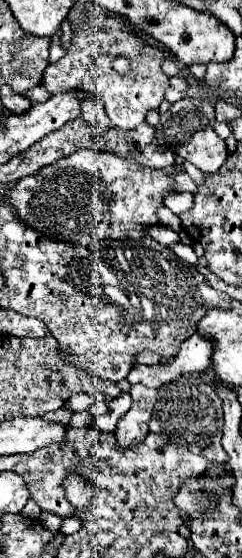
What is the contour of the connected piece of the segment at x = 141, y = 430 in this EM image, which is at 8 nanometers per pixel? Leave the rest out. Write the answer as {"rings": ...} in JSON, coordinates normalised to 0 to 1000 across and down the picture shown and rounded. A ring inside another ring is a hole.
{"rings":[[[545,690],[545,729],[521,744],[496,747],[479,769],[488,808],[529,808],[545,797],[579,797],[612,780],[612,754],[628,747],[628,733],[653,711],[645,697],[612,697],[595,690]]]}

